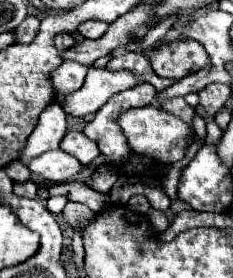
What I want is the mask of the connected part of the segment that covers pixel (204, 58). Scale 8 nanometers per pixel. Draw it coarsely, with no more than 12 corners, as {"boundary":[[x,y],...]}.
{"boundary":[[189,39],[151,55],[159,77],[183,79],[211,67],[203,45]]}

